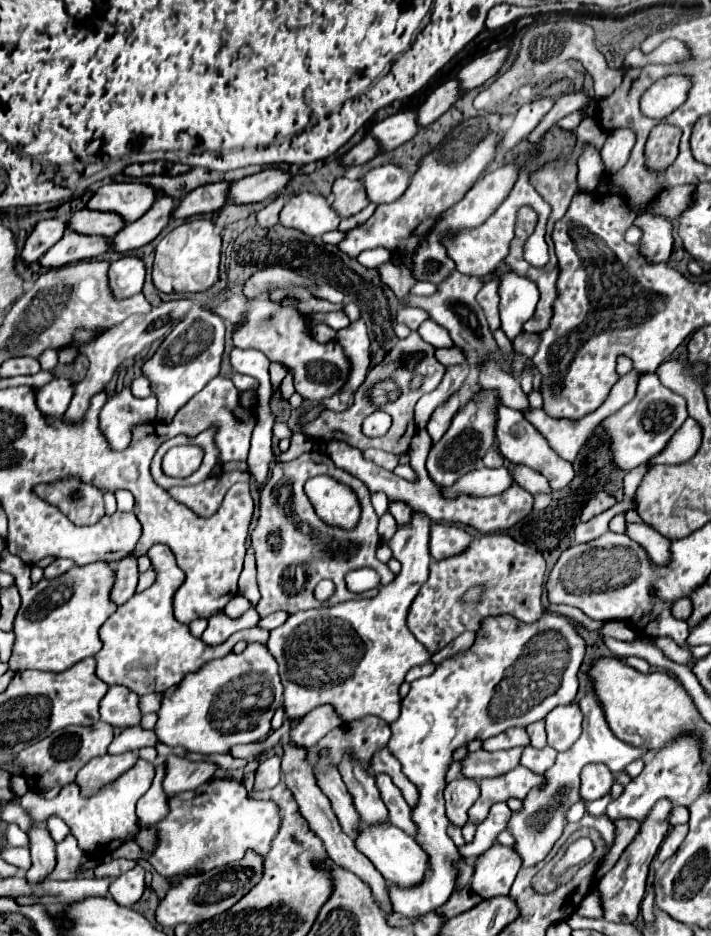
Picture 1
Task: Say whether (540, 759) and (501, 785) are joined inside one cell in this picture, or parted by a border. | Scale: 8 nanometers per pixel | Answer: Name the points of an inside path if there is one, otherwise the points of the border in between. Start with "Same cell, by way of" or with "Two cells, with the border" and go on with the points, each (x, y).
Two cells, with the border (520, 765), (529, 768), (532, 772), (535, 772), (536, 774), (544, 775)

